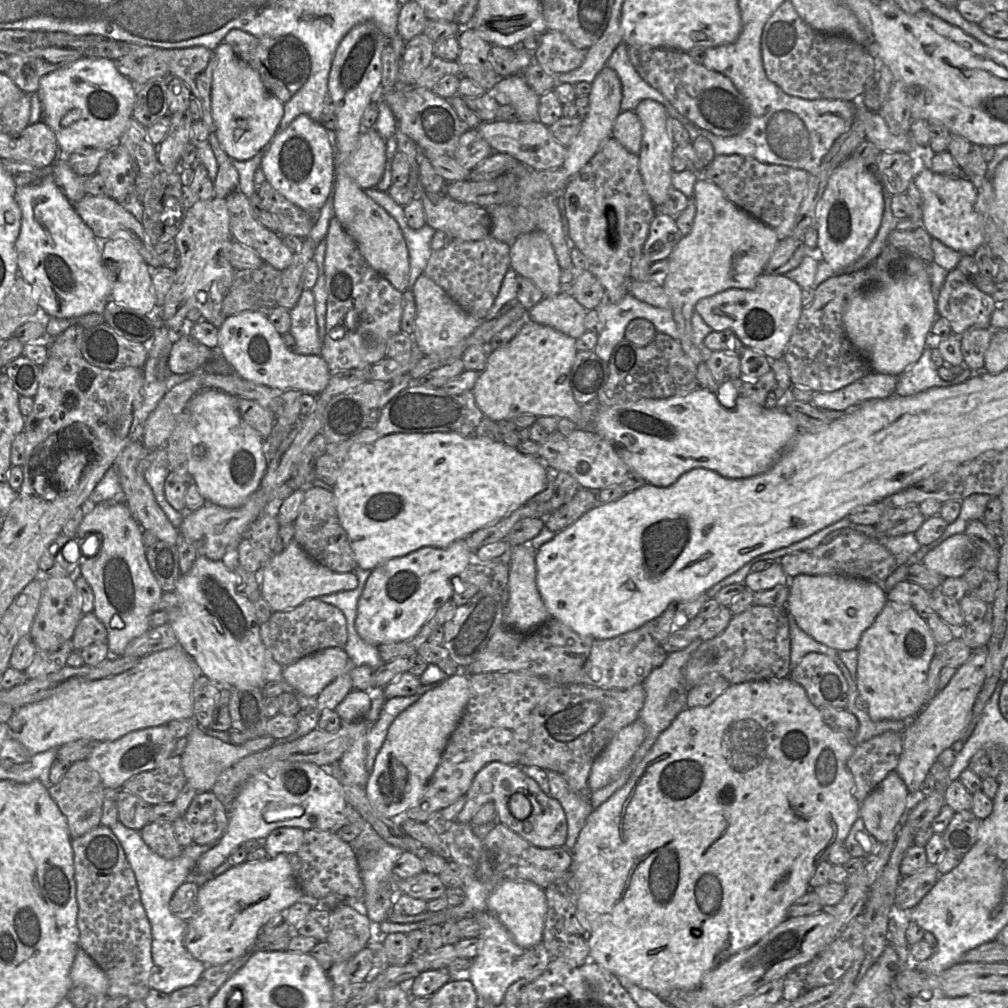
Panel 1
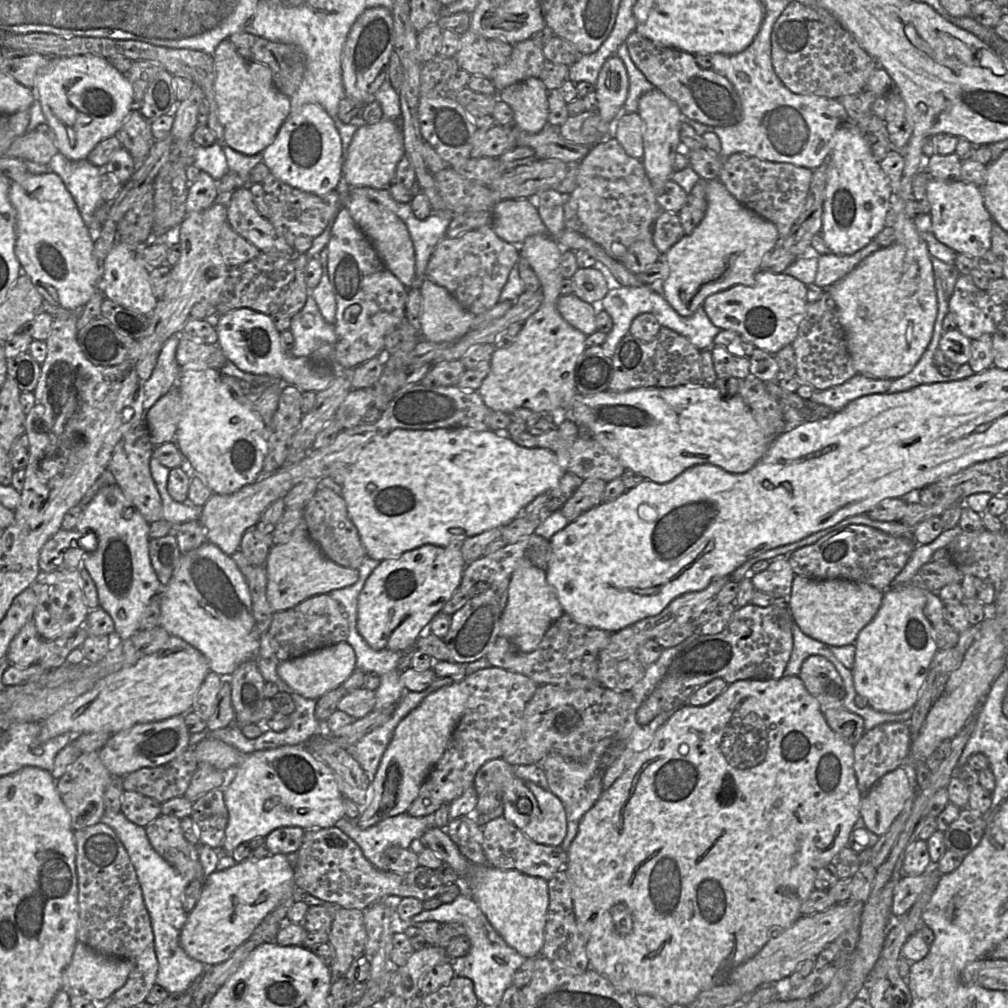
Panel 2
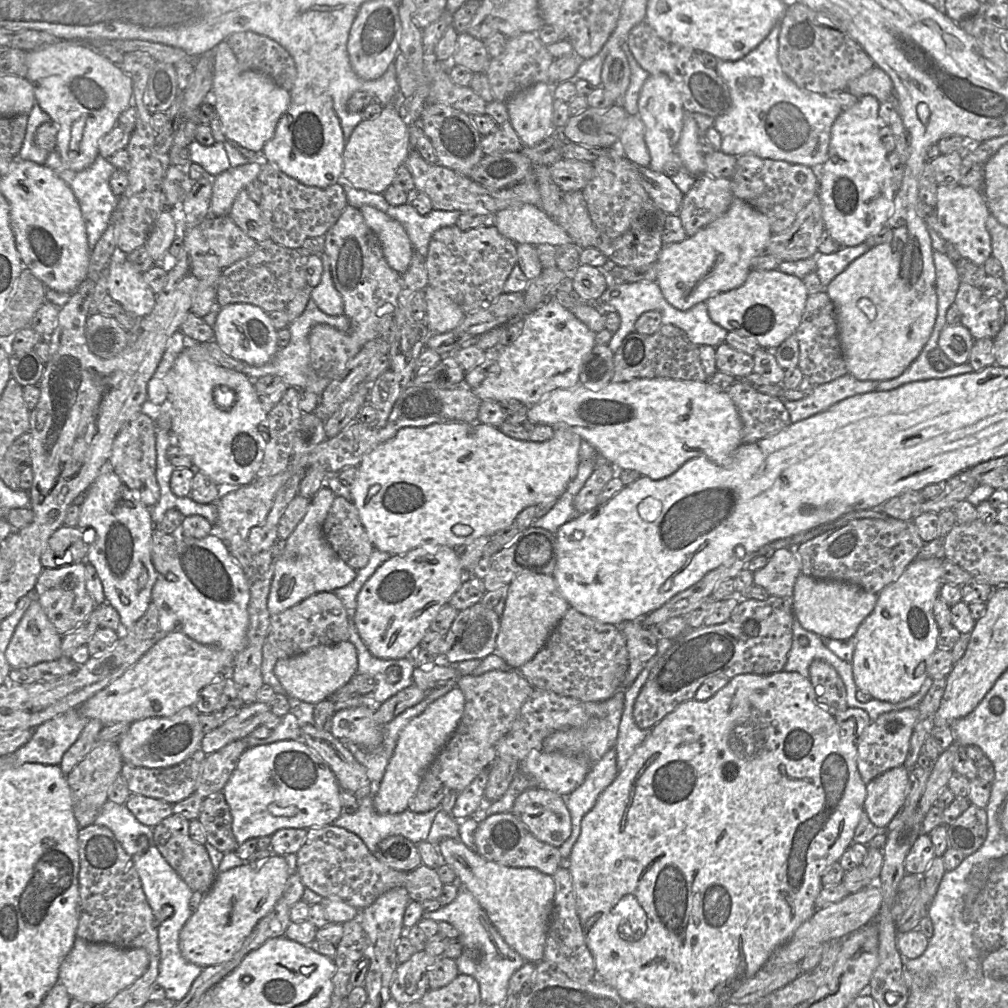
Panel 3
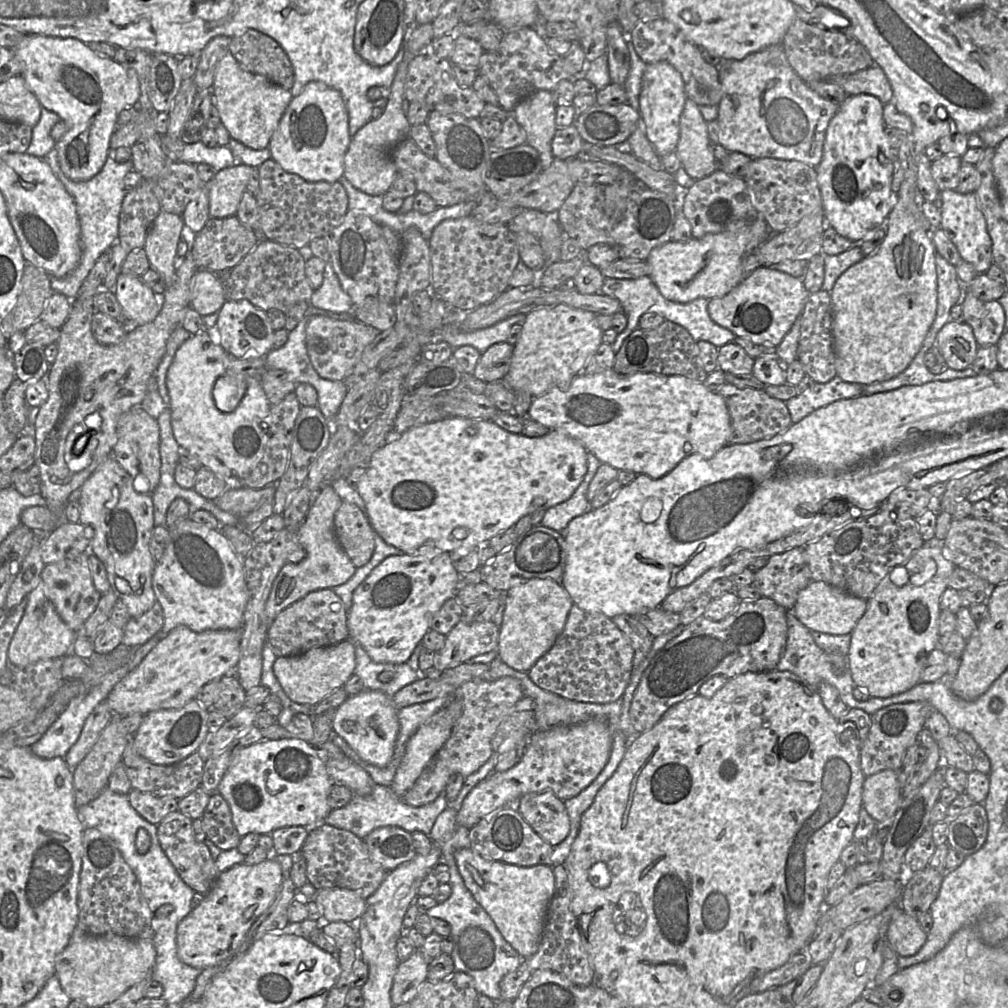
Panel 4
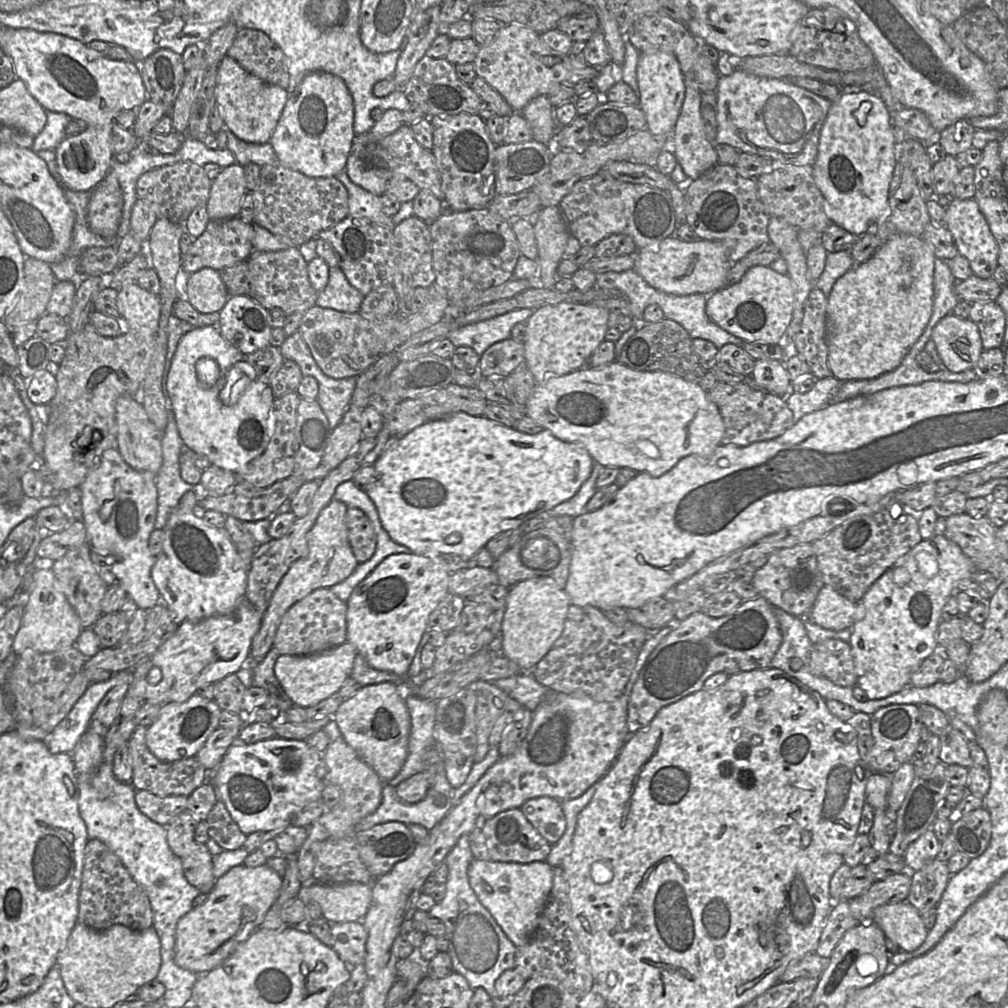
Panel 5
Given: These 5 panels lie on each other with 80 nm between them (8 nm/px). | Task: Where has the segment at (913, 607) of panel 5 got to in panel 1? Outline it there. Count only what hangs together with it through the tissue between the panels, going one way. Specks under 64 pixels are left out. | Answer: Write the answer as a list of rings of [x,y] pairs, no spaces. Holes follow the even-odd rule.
[[[886,601],[873,624],[863,632],[858,647],[856,684],[859,696],[868,704],[868,714],[872,721],[911,720],[926,706],[928,671],[936,652],[936,642],[925,619],[910,605]]]

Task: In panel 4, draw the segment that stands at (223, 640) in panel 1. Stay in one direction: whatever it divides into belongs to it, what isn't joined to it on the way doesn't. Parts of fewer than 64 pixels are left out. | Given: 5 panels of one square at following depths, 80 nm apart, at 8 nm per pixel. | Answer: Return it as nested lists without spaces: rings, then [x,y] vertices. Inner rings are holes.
[[[189,517],[177,523],[169,529],[169,543],[162,558],[156,562],[152,575],[152,587],[156,597],[163,610],[164,623],[161,629],[162,634],[168,634],[177,626],[184,625],[195,632],[206,630],[233,630],[242,628],[244,611],[248,601],[248,589],[245,581],[244,559],[240,558],[232,548],[228,538],[218,529],[208,528],[202,524],[192,521]]]

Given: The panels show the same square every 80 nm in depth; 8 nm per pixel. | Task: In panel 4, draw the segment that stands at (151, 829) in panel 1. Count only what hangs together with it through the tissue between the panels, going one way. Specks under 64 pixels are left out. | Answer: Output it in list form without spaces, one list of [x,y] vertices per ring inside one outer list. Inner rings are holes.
[[[179,811],[172,812],[157,825],[157,836],[162,850],[185,884],[194,892],[207,894],[214,886],[219,873],[207,846],[203,842],[195,840],[192,821],[191,818]]]

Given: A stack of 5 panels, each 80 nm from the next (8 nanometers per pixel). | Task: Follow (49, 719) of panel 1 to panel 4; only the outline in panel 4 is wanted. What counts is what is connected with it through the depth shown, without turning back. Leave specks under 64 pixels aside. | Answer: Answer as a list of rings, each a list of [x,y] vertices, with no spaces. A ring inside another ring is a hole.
[[[177,626],[156,644],[134,670],[114,686],[106,701],[114,714],[121,717],[134,713],[146,715],[161,709],[180,709],[195,699],[204,685],[234,671],[239,661],[241,637],[242,628],[195,632],[187,626]]]

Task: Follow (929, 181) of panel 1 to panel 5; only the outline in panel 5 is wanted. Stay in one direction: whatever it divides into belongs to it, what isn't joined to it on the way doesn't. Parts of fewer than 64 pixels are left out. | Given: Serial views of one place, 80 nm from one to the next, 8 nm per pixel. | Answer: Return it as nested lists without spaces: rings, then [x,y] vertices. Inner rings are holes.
[[[951,197],[946,207],[946,228],[951,233],[960,255],[968,260],[973,274],[984,279],[993,277],[998,266],[999,248],[974,198],[961,200]]]

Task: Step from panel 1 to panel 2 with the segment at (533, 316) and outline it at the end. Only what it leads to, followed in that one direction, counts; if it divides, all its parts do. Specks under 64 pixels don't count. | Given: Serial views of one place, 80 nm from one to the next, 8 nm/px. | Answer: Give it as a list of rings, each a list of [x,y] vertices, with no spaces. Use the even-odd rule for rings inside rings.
[[[572,293],[559,297],[557,309],[564,320],[586,336],[597,331],[595,317],[598,305],[586,303]]]

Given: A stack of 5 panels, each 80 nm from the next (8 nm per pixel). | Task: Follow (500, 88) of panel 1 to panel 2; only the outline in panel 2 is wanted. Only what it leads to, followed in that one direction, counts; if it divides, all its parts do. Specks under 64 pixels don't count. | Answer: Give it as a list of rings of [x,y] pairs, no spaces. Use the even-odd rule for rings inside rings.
[[[535,77],[514,83],[497,93],[514,113],[514,125],[527,133],[536,134],[548,125],[549,91]]]

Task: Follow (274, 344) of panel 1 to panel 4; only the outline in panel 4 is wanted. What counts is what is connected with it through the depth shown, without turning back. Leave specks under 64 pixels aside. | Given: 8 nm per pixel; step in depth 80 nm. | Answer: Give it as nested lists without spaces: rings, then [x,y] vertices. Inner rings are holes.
[[[247,299],[226,300],[219,311],[217,320],[221,340],[220,345],[239,359],[266,356],[273,347],[275,330],[268,318],[267,312],[253,305]]]

